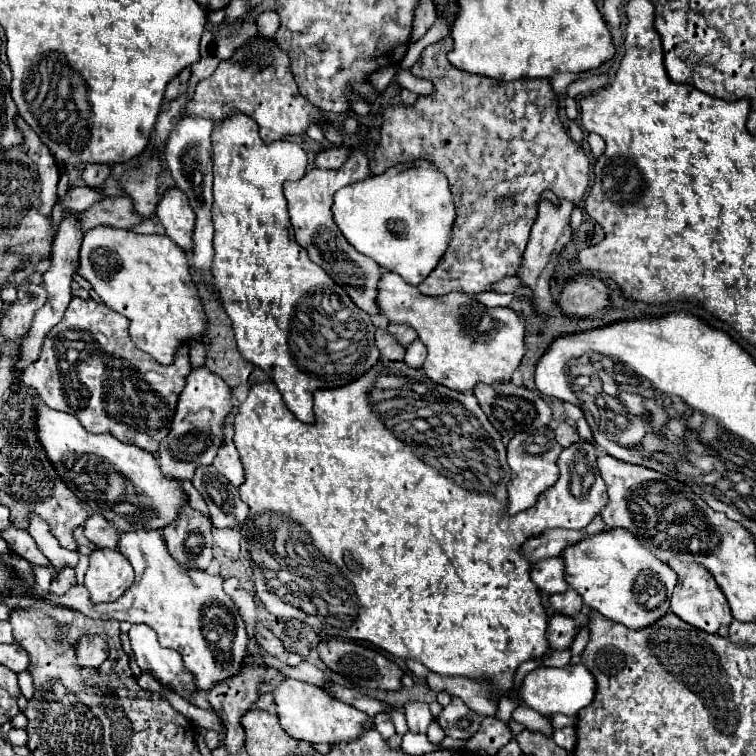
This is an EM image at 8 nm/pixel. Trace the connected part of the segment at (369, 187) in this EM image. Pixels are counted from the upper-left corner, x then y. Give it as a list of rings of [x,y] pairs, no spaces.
[[[420,161],[420,165],[416,163],[416,167],[408,167],[402,171],[400,169],[402,165],[396,165],[388,169],[384,175],[374,175],[364,179],[362,183],[342,187],[342,191],[334,195],[332,211],[338,229],[358,253],[374,259],[380,267],[400,275],[406,283],[420,285],[438,267],[438,263],[446,253],[446,247],[450,245],[456,209],[454,209],[448,181],[442,175],[442,171],[438,171],[438,167]]]

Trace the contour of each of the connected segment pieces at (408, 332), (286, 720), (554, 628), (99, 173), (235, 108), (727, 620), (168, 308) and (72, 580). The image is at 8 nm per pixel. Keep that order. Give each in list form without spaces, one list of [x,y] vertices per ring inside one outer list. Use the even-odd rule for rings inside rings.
[[[390,323],[388,325],[388,333],[392,333],[404,347],[408,347],[414,339],[418,339],[416,331],[410,325],[398,325],[398,323]]]
[[[284,679],[274,691],[272,691],[274,703],[276,703],[276,715],[282,725],[282,729],[300,741],[308,743],[340,743],[348,739],[356,739],[366,725],[372,725],[372,719],[368,715],[362,715],[356,707],[350,707],[348,703],[342,703],[334,697],[330,697],[324,689],[302,683],[296,679]]]
[[[556,613],[550,623],[548,623],[548,641],[550,641],[550,649],[570,649],[574,637],[578,633],[578,625],[574,621],[574,617],[568,615],[560,615]]]
[[[86,165],[84,173],[82,173],[82,179],[86,181],[88,187],[98,189],[106,181],[108,175],[110,175],[110,167],[108,165]]]
[[[256,35],[244,43],[228,61],[222,61],[208,79],[200,81],[196,85],[194,99],[188,103],[188,115],[202,115],[206,119],[214,119],[214,123],[220,123],[228,115],[236,113],[252,117],[258,123],[262,141],[266,143],[288,135],[302,135],[310,125],[320,125],[322,133],[334,145],[342,145],[344,141],[342,133],[326,121],[324,113],[300,95],[290,71],[288,55],[276,45],[274,39],[266,39],[262,35]]]
[[[670,559],[666,561],[666,565],[670,569],[676,571],[678,575],[678,585],[674,587],[672,593],[672,613],[678,615],[682,621],[686,621],[692,627],[698,627],[706,633],[716,633],[718,627],[722,625],[730,625],[732,623],[732,613],[730,613],[730,605],[726,603],[724,593],[718,589],[714,577],[710,575],[710,571],[706,567],[702,567],[700,563],[684,563],[678,559]]]
[[[94,227],[84,233],[78,273],[92,285],[104,305],[130,321],[132,343],[158,363],[170,365],[182,345],[190,347],[192,341],[208,343],[208,317],[190,275],[188,255],[166,235],[146,237],[126,229]]]
[[[66,567],[66,569],[62,569],[62,571],[60,571],[58,579],[54,579],[54,581],[52,581],[50,591],[52,591],[52,593],[56,593],[56,595],[60,595],[60,593],[66,593],[68,589],[72,589],[74,585],[76,585],[76,573],[74,573],[74,569],[72,569],[72,567]]]

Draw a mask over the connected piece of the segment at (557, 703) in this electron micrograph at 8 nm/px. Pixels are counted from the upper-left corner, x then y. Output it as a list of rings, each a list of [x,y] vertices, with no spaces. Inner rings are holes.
[[[582,663],[566,665],[562,669],[554,669],[554,667],[534,669],[524,677],[524,683],[520,687],[522,701],[528,707],[532,707],[534,711],[538,711],[540,715],[554,715],[554,713],[578,715],[580,709],[584,709],[586,705],[592,703],[594,693],[596,693],[594,675]]]

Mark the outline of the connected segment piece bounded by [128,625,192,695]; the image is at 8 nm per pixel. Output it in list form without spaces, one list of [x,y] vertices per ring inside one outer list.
[[[132,625],[128,631],[130,645],[138,667],[160,681],[174,685],[174,689],[184,695],[190,691],[190,675],[182,671],[182,657],[170,649],[160,647],[156,631],[146,625]]]

